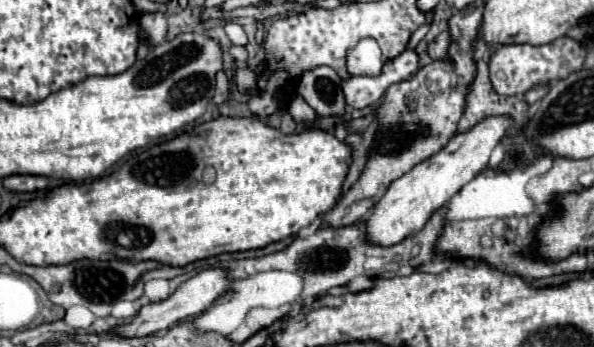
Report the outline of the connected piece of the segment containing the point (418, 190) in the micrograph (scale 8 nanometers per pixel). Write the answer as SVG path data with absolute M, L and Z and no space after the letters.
M487 116L477 122L471 130L455 134L443 150L413 166L401 178L393 180L385 196L373 208L373 214L367 218L369 236L373 236L377 244L393 246L405 236L411 236L413 232L421 230L435 210L443 208L451 196L455 196L469 180L473 180L473 176L477 176L489 164L493 148L507 134L511 124L511 116Z

